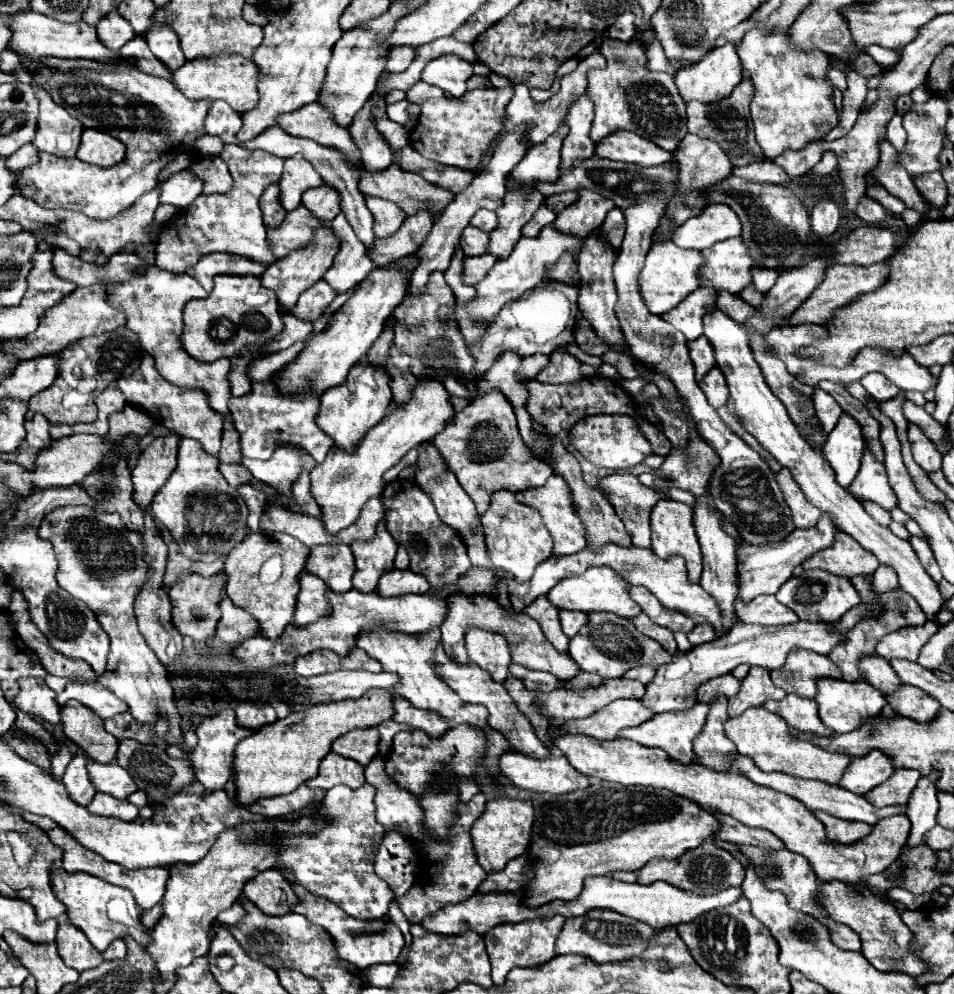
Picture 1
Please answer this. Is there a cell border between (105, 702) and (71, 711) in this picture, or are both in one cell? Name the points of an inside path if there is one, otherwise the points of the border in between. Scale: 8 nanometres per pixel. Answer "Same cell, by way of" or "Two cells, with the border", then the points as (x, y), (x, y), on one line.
Two cells, with the border (61, 707), (68, 700), (74, 699), (91, 708), (104, 721)

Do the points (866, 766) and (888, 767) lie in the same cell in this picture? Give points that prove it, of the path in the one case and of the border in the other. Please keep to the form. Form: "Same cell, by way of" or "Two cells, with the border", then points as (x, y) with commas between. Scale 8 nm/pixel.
Same cell, by way of (877, 765)

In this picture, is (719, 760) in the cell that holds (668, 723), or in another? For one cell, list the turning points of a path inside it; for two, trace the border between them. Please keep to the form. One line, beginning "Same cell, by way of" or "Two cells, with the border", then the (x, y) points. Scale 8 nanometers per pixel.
Two cells, with the border (695, 758), (693, 741), (695, 741), (696, 736), (700, 735), (700, 732), (706, 725), (706, 720), (709, 712), (709, 704)

